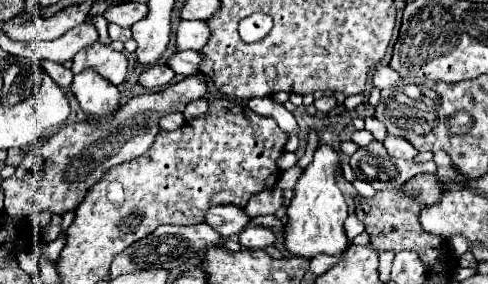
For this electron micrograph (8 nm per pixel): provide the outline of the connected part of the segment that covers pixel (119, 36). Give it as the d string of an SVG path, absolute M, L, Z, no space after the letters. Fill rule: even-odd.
M108 24L108 36L110 36L110 40L126 42L128 38L132 38L132 30L130 28L122 28L118 24Z

